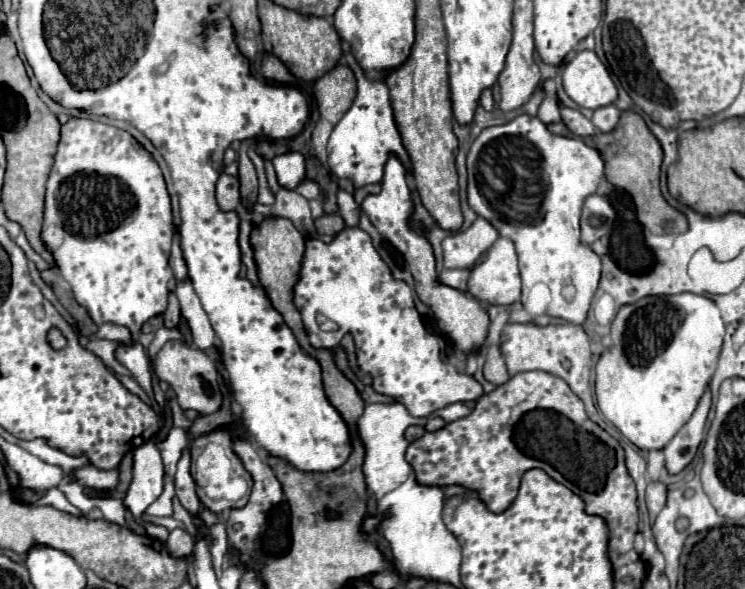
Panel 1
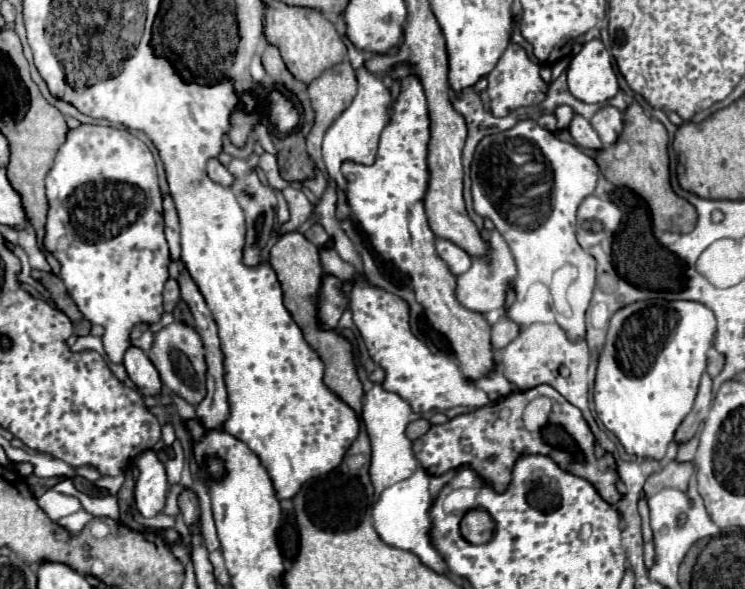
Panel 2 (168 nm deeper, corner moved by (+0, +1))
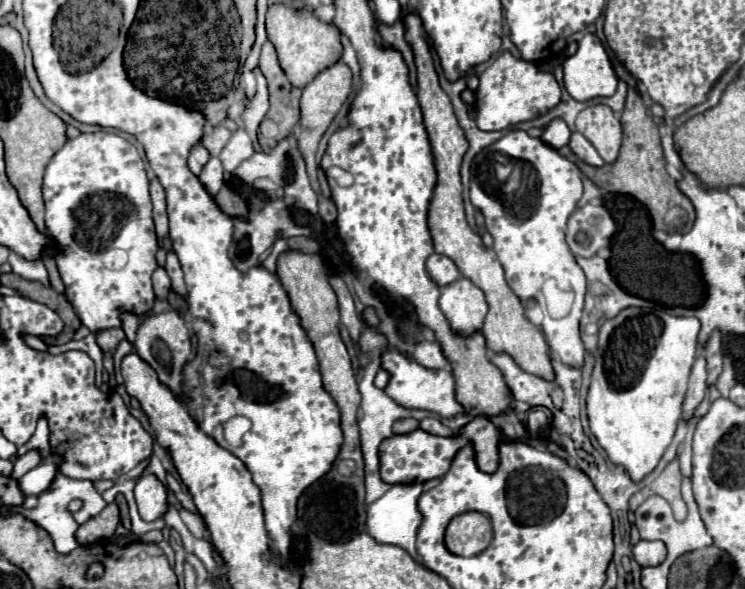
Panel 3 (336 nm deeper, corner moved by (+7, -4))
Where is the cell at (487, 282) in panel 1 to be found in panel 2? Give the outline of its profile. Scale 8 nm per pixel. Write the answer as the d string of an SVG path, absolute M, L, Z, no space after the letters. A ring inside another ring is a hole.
M494 229L490 233L490 241L488 241L488 251L480 257L474 257L472 267L458 277L458 287L456 287L456 297L458 301L470 309L470 311L478 311L478 313L488 313L490 309L498 309L504 307L506 303L506 295L512 289L516 279L516 261L510 253L508 243L504 241L504 237Z

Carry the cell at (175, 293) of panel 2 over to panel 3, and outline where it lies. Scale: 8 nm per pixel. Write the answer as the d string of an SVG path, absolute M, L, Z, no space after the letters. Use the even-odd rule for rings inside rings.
M159 266L153 272L153 290L155 290L157 298L167 298L169 290L171 290L171 280L169 280L167 272L163 268L159 268Z

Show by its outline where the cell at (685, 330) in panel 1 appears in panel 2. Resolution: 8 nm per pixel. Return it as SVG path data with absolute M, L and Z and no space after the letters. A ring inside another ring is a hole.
M636 301L612 315L598 361L594 405L598 419L620 439L626 453L664 457L678 425L692 411L714 335L714 313L692 301Z

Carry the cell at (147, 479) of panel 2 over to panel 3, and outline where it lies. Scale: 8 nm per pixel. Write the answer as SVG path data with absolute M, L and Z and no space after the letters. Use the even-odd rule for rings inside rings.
M147 474L135 484L135 500L139 514L145 522L153 522L161 518L169 504L167 504L167 488L157 480L157 476Z

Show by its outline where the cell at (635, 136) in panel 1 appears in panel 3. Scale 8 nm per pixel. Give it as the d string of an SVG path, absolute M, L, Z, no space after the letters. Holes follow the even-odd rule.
M629 88L627 104L625 104L625 110L623 110L623 116L621 116L621 124L623 124L623 146L621 146L621 152L619 152L619 158L617 158L615 164L605 164L601 168L593 168L593 166L587 166L587 164L583 164L581 160L575 158L577 166L599 188L605 188L607 192L615 192L615 194L629 194L629 196L637 198L639 202L643 202L653 216L655 230L683 232L683 234L689 232L691 226L693 226L693 220L695 220L693 204L685 194L679 192L677 180L667 174L657 124L647 114L643 98L639 96L639 92L635 88ZM675 206L681 214L687 214L687 216L677 216L675 220L671 216L667 218L667 212Z

